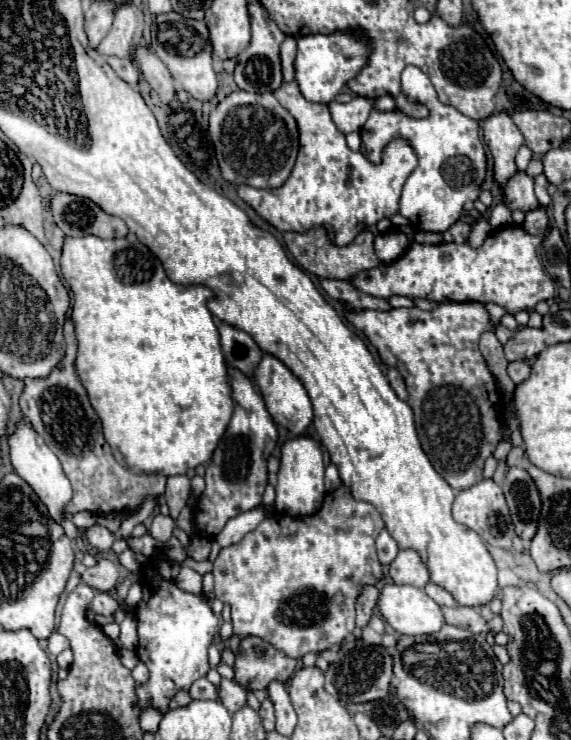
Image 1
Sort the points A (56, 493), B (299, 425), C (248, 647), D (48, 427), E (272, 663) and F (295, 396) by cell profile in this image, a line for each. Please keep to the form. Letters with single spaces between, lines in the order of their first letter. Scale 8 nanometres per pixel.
A
B F
C E
D

